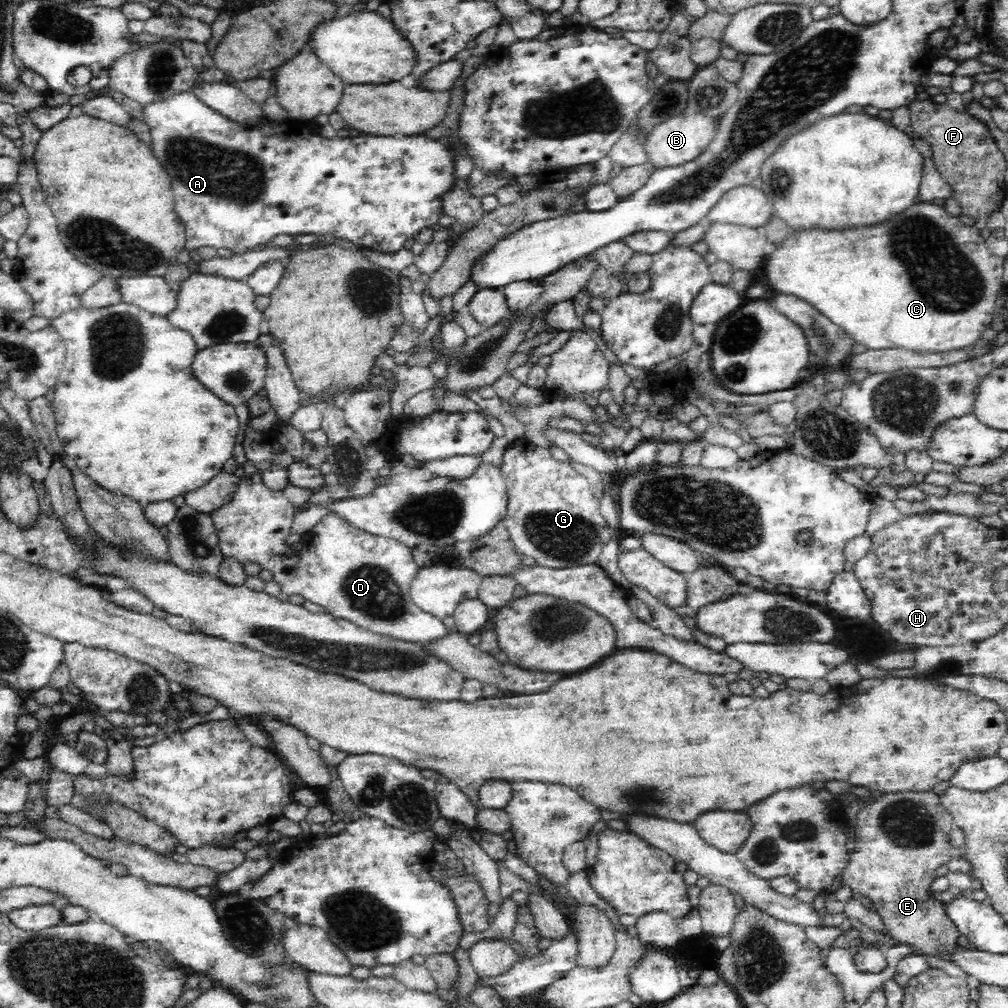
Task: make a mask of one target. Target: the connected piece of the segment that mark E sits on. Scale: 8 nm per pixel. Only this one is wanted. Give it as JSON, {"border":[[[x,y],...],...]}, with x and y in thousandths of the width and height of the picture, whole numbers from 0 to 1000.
{"border":[[[927,785],[876,787],[873,792],[864,792],[853,802],[849,813],[849,838],[842,846],[842,856],[835,865],[833,881],[841,880],[860,890],[869,899],[871,908],[882,928],[891,937],[903,938],[917,947],[932,949],[949,938],[950,919],[938,907],[940,897],[931,895],[925,887],[923,878],[929,871],[928,864],[944,852],[952,851],[954,840],[942,838],[942,824],[945,820],[944,809],[935,801]]]}

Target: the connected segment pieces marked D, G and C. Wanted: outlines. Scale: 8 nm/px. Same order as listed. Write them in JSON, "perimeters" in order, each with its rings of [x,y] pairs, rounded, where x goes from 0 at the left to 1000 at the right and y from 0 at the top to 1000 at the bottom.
{"perimeters":[[[[260,464],[255,465],[248,473],[238,473],[236,484],[228,498],[209,508],[222,553],[229,552],[242,559],[255,558],[262,565],[270,568],[271,575],[279,580],[279,587],[282,589],[297,589],[303,595],[320,602],[329,611],[350,617],[359,625],[368,625],[393,635],[415,638],[430,638],[451,627],[440,619],[439,614],[421,607],[411,599],[407,584],[416,562],[406,542],[387,534],[365,530],[336,516],[335,511],[325,509],[312,524],[304,528],[301,542],[286,543],[284,538],[295,504],[284,494],[280,486],[268,486],[261,478],[262,467]]],[[[522,434],[504,441],[497,466],[503,478],[504,489],[503,509],[499,514],[499,521],[502,522],[512,546],[519,551],[528,552],[536,562],[544,564],[565,563],[593,558],[599,540],[609,529],[596,511],[595,500],[581,473],[573,470],[565,460],[551,456],[546,446],[535,444]]],[[[913,200],[899,205],[899,208],[889,211],[885,216],[881,216],[873,222],[867,222],[867,224],[839,224],[839,226],[804,224],[804,226],[785,226],[785,228],[786,230],[777,240],[766,245],[763,243],[761,256],[757,261],[760,278],[763,282],[762,287],[766,286],[766,290],[789,294],[803,300],[827,321],[834,323],[841,331],[844,331],[849,340],[856,341],[861,346],[891,344],[909,349],[942,349],[942,347],[964,343],[974,333],[976,327],[983,325],[988,294],[998,285],[995,278],[997,256],[986,254],[978,244],[977,236],[973,233],[972,228],[966,224],[954,222],[949,214],[940,212],[937,205]]]]}

